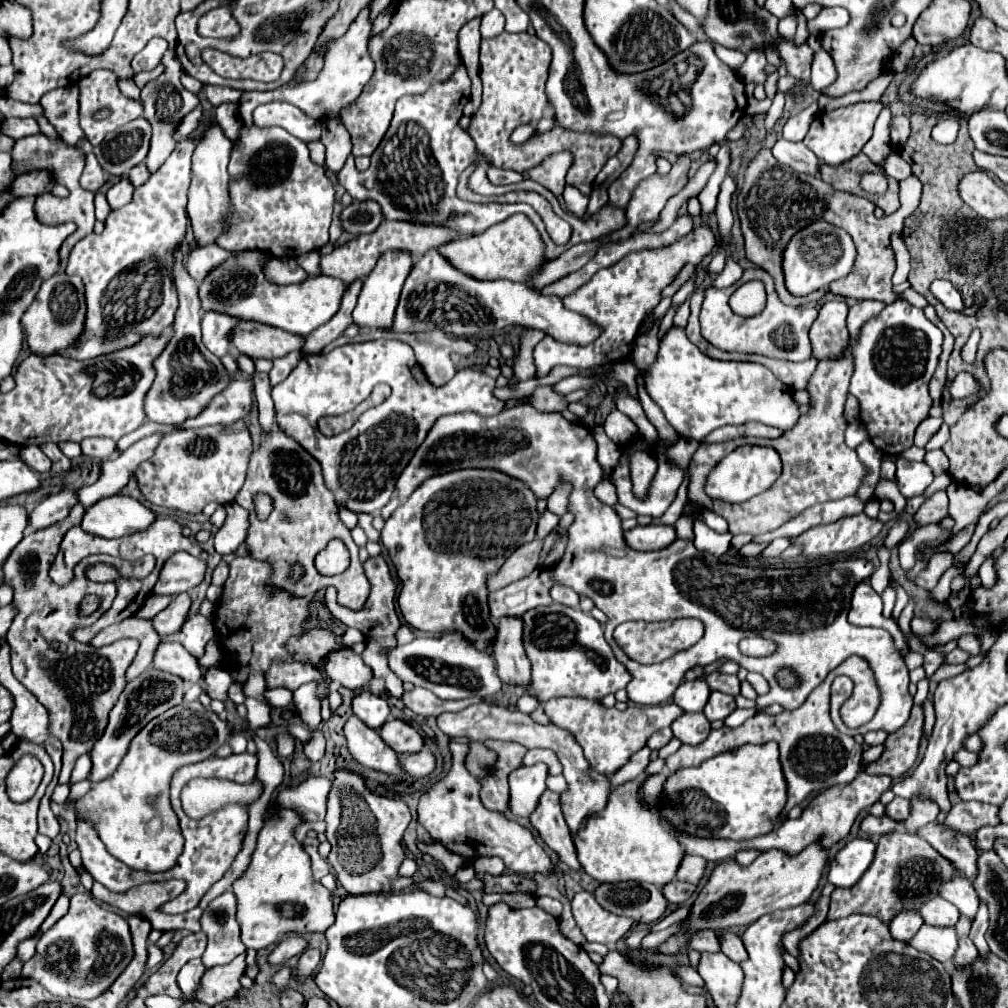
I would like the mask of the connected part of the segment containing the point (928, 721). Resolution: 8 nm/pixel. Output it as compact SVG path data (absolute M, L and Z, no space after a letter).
M925 700L923 702L925 706L925 734L931 736L933 732L933 724L935 724L935 712L933 712L933 702L931 700Z

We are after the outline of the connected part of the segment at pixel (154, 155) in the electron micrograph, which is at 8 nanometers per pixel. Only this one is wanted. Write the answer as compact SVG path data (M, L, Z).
M169 48L165 54L163 54L163 66L165 66L165 72L151 80L143 90L141 90L141 102L145 106L145 120L149 120L151 128L153 128L153 136L151 136L151 146L149 146L149 154L145 158L145 164L149 166L151 172L155 172L165 160L167 156L173 152L175 144L177 144L177 138L175 138L175 130L177 126L181 124L183 116L187 116L191 110L197 108L199 104L199 98L195 94L191 94L189 90L183 88L181 84L181 74L183 74L183 68L181 68L181 62L177 60L175 56L175 50Z

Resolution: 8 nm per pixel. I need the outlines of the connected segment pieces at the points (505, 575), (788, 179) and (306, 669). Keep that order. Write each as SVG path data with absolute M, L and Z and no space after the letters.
M533 540L521 548L517 548L507 562L503 564L503 568L489 578L489 590L499 590L515 580L521 580L525 576L529 576L539 562L539 554L543 550L543 540Z
M761 150L755 160L751 160L747 172L745 172L745 182L743 188L739 190L739 218L741 218L741 228L745 236L745 250L747 250L747 260L751 260L755 266L765 268L773 280L777 294L783 304L795 306L795 296L789 294L785 288L785 276L781 268L781 254L785 252L785 244L805 226L825 220L829 224L835 224L843 230L847 230L857 246L857 260L847 278L841 278L831 284L831 292L845 296L845 298L871 298L879 300L885 304L891 304L895 294L893 294L893 284L891 276L895 272L895 254L889 242L889 236L893 232L903 230L903 220L910 216L921 202L923 186L919 179L911 175L909 178L899 183L899 200L901 208L885 218L875 218L873 210L875 204L869 202L867 198L853 196L849 192L839 192L833 190L827 182L823 182L817 176L793 172L793 168L783 166L775 160L775 156L769 150Z
M273 664L269 672L265 674L267 688L289 688L297 690L301 684L317 680L321 696L325 696L325 684L321 680L321 674L313 666L301 666L301 664Z

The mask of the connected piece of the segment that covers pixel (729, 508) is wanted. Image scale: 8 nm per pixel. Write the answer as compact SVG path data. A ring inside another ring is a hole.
M845 352L837 360L823 360L819 362L815 374L809 380L809 394L811 394L811 412L801 416L799 424L783 432L779 438L769 440L769 438L737 438L729 442L719 442L719 444L707 444L701 442L699 448L695 450L691 462L689 462L689 486L687 486L687 498L689 502L697 502L717 514L721 514L729 522L729 532L733 536L737 534L763 534L771 532L797 514L801 514L805 508L813 506L815 502L829 502L829 500L839 500L845 496L855 496L857 488L863 484L863 464L857 458L855 450L851 450L845 444L843 432L845 432L845 416L843 416L843 406L847 400L847 388L849 380L853 374L853 362L851 362L851 352ZM743 444L759 444L759 446L771 446L779 452L783 460L783 474L779 480L763 494L739 502L739 504L729 504L729 502L719 502L711 500L705 494L705 483L707 476L715 465L720 462L729 452Z

